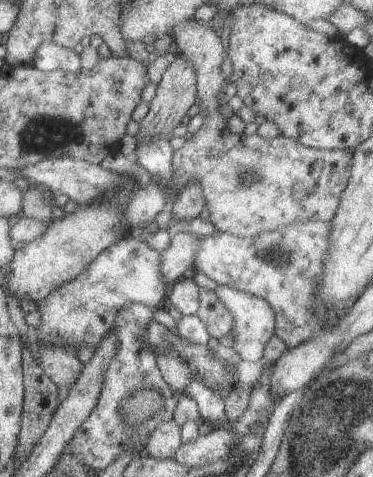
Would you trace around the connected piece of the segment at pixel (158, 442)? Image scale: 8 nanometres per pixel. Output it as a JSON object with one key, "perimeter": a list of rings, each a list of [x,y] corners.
{"perimeter":[[[171,420],[158,426],[147,437],[145,448],[153,458],[171,459],[182,444],[181,428],[176,425],[176,421]]]}

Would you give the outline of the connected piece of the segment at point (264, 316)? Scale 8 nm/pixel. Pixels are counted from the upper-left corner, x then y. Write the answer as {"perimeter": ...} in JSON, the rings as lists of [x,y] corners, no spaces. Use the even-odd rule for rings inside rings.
{"perimeter":[[[223,285],[215,290],[219,301],[224,304],[232,315],[232,330],[230,335],[234,339],[234,350],[240,362],[258,362],[263,358],[267,342],[275,335],[275,315],[265,301],[253,295],[238,291]]]}

